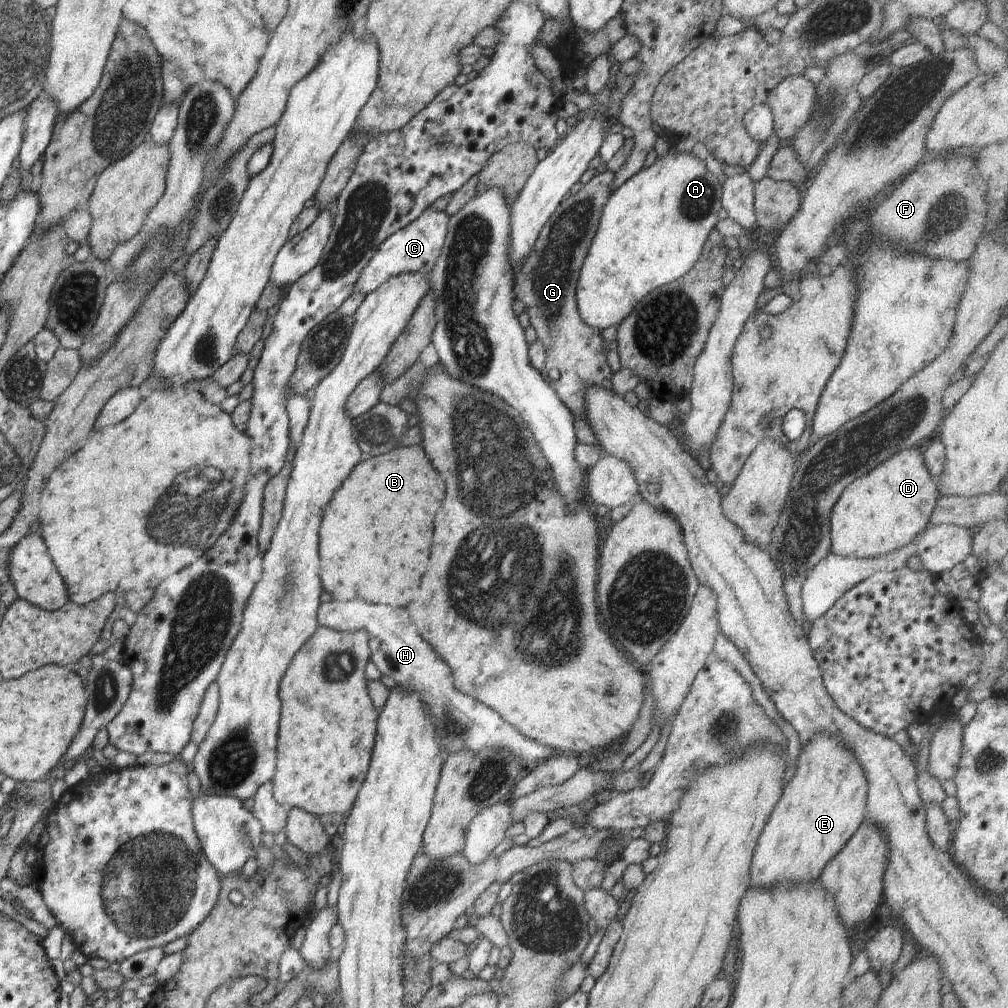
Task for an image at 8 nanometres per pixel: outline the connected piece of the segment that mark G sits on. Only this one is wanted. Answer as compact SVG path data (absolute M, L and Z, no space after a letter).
M612 171L596 173L588 183L583 184L578 193L566 196L542 227L527 259L514 270L513 274L514 296L524 303L524 311L530 317L530 324L536 331L537 338L546 347L545 367L540 372L542 378L554 389L568 410L572 410L585 420L587 419L583 405L583 392L592 385L600 385L612 390L610 378L613 371L606 360L607 344L601 336L601 330L592 328L580 318L575 294L579 272L595 235L603 206L612 194L610 185L613 178Z

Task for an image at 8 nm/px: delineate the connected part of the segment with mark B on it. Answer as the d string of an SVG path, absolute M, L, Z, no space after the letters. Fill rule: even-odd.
M398 446L396 450L382 453L382 456L361 460L334 491L321 516L319 577L324 590L336 600L364 598L372 604L392 606L408 606L414 602L430 554L434 516L440 508L440 500L444 500L444 478L434 470L420 446Z

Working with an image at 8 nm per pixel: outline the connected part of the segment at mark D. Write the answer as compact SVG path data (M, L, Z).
M917 446L893 454L862 478L854 480L854 484L847 486L838 497L830 513L831 552L849 559L871 559L905 547L925 530L938 497L937 482L930 476Z

